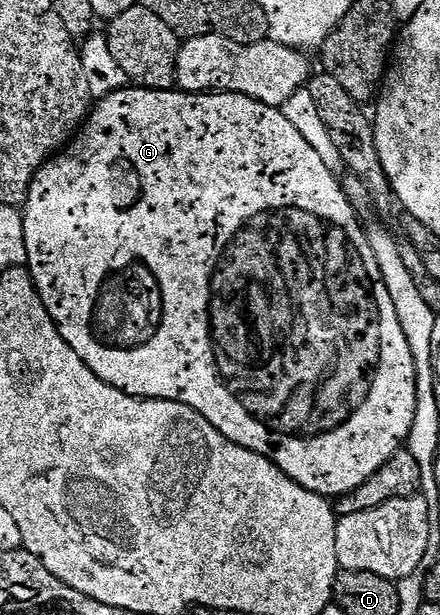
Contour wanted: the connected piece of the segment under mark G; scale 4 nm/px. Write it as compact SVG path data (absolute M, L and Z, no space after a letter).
M129 85L118 93L110 93L91 108L84 126L78 132L78 137L71 140L67 149L61 150L59 154L49 159L34 177L28 190L28 199L22 208L26 229L26 257L28 258L26 266L42 297L42 305L46 305L66 345L70 345L70 349L74 349L74 353L78 353L78 357L82 357L82 361L86 361L86 365L90 365L90 369L98 377L102 377L106 385L114 385L114 389L135 399L161 399L190 405L190 409L202 413L202 417L206 417L206 421L210 421L210 425L214 425L214 429L218 429L222 437L266 457L298 485L325 497L339 497L358 489L358 485L374 477L374 473L378 473L382 465L391 461L394 453L401 450L408 442L408 434L414 425L414 413L418 405L416 366L414 353L410 353L410 341L406 341L406 333L402 333L402 321L398 321L394 301L390 301L390 289L386 289L386 281L382 281L382 273L378 269L374 249L370 249L368 231L360 224L352 209L353 202L345 194L341 180L339 178L336 180L336 175L332 171L335 170L329 163L322 161L322 157L318 157L318 153L307 143L306 137L302 137L302 133L298 133L298 129L294 129L294 125L286 121L283 110L270 109L265 103L255 102L245 95L189 93L179 89L152 91L149 87Z

